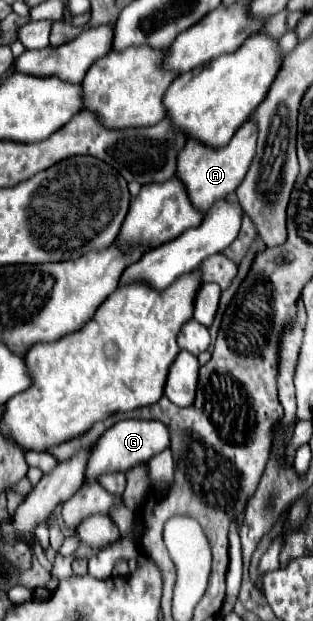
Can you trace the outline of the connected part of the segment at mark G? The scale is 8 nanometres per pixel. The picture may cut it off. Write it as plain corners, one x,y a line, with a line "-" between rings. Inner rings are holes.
123,420
107,428
95,448
91,450
91,458
87,460
85,468
85,482
97,482
99,476
111,472
127,472
137,464
145,464
149,458
159,454
161,450
169,448
169,432
157,420

